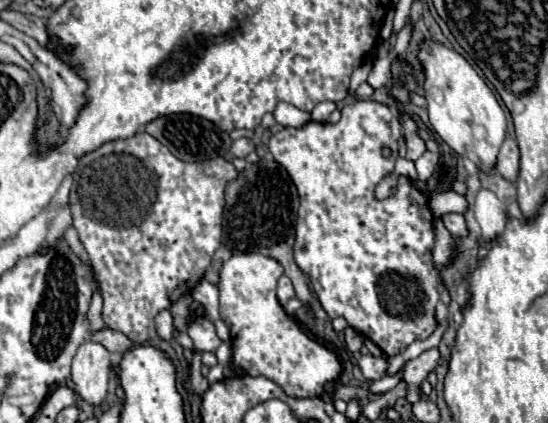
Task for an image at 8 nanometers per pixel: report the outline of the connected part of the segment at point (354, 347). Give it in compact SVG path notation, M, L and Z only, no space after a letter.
M348 327L345 331L346 347L350 352L358 352L364 345L365 338L357 334L353 328Z

